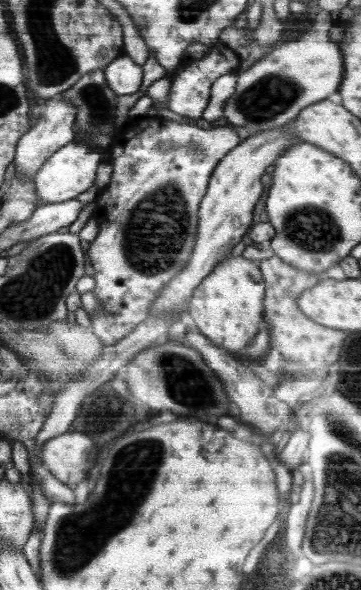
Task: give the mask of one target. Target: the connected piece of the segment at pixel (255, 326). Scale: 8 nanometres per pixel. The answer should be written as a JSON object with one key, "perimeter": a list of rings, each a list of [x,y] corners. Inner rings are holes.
{"perimeter":[[[243,256],[226,258],[204,279],[187,303],[199,331],[227,352],[243,349],[257,335],[263,319],[263,295],[267,294],[259,262]]]}

